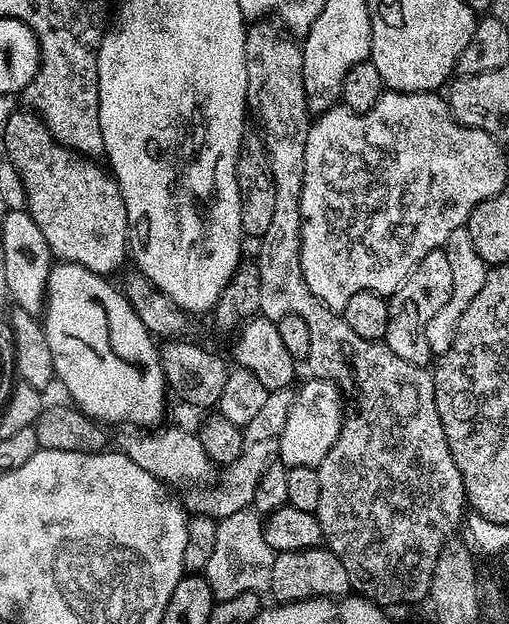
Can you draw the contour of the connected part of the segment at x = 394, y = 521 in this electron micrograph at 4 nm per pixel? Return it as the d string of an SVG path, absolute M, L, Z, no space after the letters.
M255 22L250 25L245 38L245 58L247 59L247 106L253 120L255 116L256 122L259 123L257 128L263 137L263 149L269 158L269 170L273 174L273 186L277 194L277 203L273 210L273 223L269 225L269 230L265 230L265 234L258 241L259 258L257 258L257 265L259 267L261 286L259 311L268 318L278 318L285 314L297 314L303 319L309 326L311 356L315 358L317 356L327 356L327 360L312 366L310 375L321 380L330 380L346 399L348 396L355 403L355 409L352 412L350 409L343 417L341 434L337 434L337 442L333 442L333 450L329 450L329 454L325 454L325 458L318 466L317 479L321 482L321 498L317 502L317 510L314 512L315 517L319 519L326 547L330 548L331 553L338 556L341 563L343 563L345 574L349 574L351 587L358 595L380 606L388 606L387 604L415 604L418 600L426 601L431 594L433 570L437 566L441 550L446 546L448 540L456 535L455 527L459 523L459 527L464 523L463 508L465 512L465 505L467 504L465 486L461 482L461 470L457 470L457 462L453 462L453 454L449 450L449 442L445 438L445 430L441 426L441 418L437 414L435 377L424 365L405 362L405 358L397 358L397 354L393 354L393 350L389 350L386 343L359 337L350 328L349 322L343 320L340 313L332 312L331 309L326 308L311 293L309 286L305 286L305 278L301 270L301 210L299 209L299 199L301 198L301 186L305 178L305 138L309 134L313 120L307 111L307 99L305 98L305 86L303 85L303 49L290 35L280 31L274 23Z

